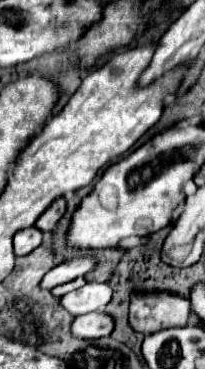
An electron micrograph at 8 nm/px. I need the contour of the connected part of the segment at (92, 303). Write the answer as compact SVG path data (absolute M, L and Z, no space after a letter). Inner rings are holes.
M88 282L82 288L66 294L60 298L60 304L74 316L104 310L104 306L112 300L112 288L110 284L100 282Z

